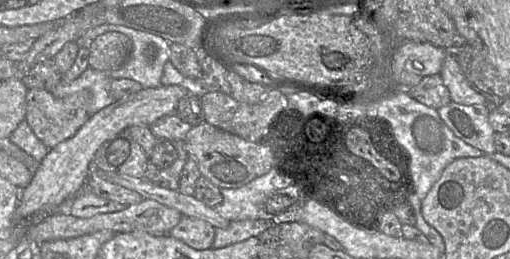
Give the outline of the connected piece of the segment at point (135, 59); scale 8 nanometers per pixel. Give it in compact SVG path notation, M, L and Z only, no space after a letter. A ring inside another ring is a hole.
M102 24L87 30L78 40L78 47L89 48L90 43L99 35L106 32L118 32L132 42L131 54L124 66L107 72L112 79L127 78L137 81L144 88L159 87L163 74L163 67L169 60L170 44L160 36L146 31L136 30L117 24ZM153 44L156 56L147 58L145 47Z

